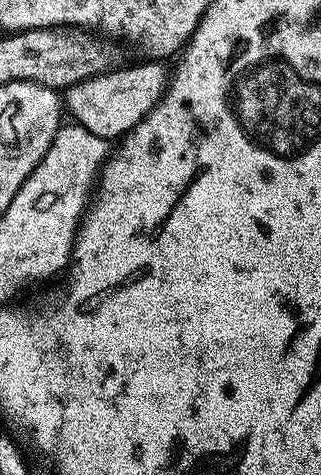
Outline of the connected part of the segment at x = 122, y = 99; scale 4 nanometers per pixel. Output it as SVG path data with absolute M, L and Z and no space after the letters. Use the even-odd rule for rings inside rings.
M142 61L125 70L116 68L67 87L65 91L66 113L70 117L72 114L75 117L72 119L78 125L89 128L93 136L119 140L124 134L130 134L131 129L141 124L141 120L145 120L147 113L163 99L169 83L169 70L163 67L166 65L162 61Z

